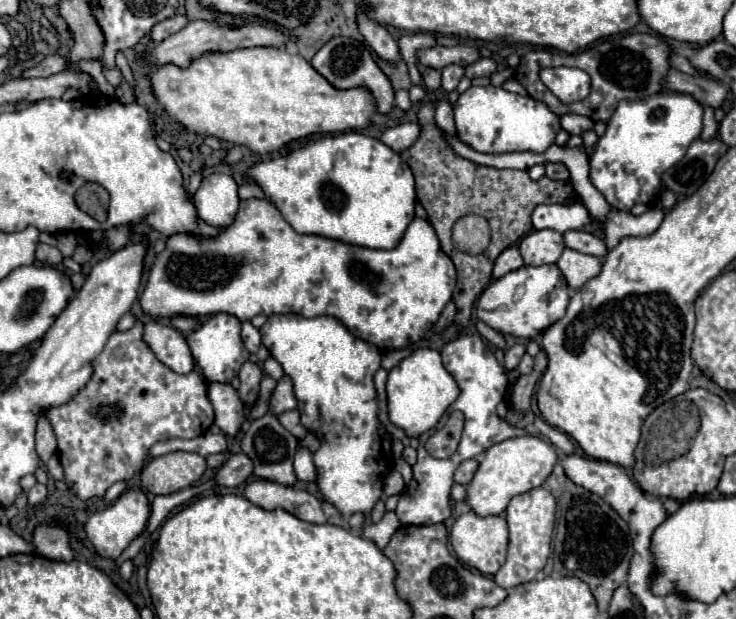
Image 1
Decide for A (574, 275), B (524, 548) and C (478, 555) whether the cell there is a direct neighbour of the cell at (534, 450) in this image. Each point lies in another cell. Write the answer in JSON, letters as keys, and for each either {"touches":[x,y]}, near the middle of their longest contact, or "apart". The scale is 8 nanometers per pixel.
{"A":"apart","B":{"touches":[517,495]},"C":{"touches":[486,515]}}

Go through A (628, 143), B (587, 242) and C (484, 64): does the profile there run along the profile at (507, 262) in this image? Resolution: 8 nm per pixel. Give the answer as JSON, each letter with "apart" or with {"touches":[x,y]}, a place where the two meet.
{"A":"apart","B":"apart","C":"apart"}

